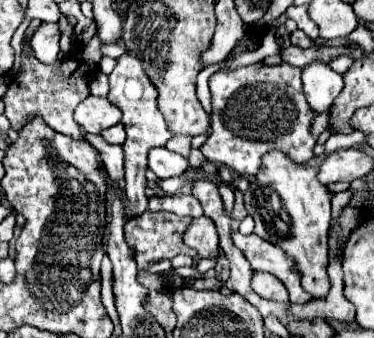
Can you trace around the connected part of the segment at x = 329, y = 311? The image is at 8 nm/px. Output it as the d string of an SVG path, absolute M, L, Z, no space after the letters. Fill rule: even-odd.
M331 260L333 264L329 264L327 272L329 272L329 282L331 282L331 290L325 298L315 298L307 304L289 304L291 314L295 318L335 318L339 322L353 322L355 320L355 310L353 304L349 304L343 298L343 272L341 272L341 262Z

